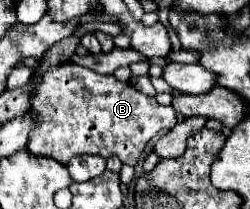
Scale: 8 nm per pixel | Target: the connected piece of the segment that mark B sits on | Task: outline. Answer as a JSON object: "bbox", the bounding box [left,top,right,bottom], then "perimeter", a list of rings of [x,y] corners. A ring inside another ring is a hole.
{"bbox":[26,62,176,166],"perimeter":[[[66,62],[54,68],[48,68],[46,72],[34,72],[32,74],[32,96],[30,96],[30,110],[28,114],[38,120],[30,132],[30,140],[26,150],[34,156],[48,156],[58,160],[60,164],[68,164],[70,158],[82,156],[82,154],[96,154],[102,158],[120,158],[122,164],[136,166],[144,146],[150,142],[152,136],[156,136],[162,130],[170,130],[176,126],[176,112],[172,106],[162,106],[156,102],[156,98],[146,96],[144,92],[136,90],[130,82],[120,82],[112,74],[102,76],[96,74],[90,68]]]}

